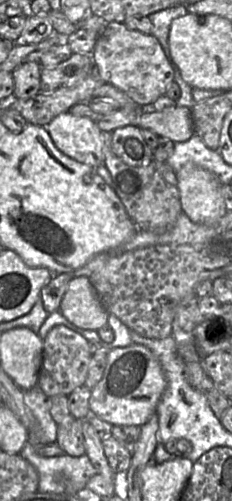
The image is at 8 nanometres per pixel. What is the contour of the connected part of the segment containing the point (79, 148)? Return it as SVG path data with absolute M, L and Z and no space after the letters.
M67 111L44 127L56 148L67 157L92 168L103 164L102 131L91 119Z

